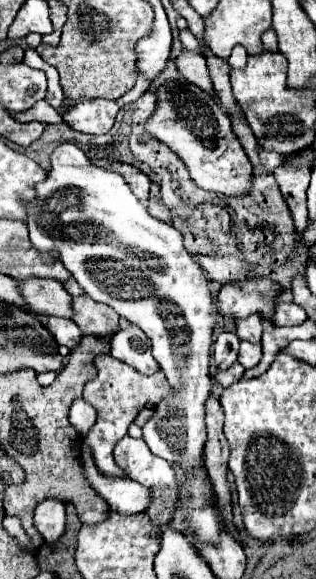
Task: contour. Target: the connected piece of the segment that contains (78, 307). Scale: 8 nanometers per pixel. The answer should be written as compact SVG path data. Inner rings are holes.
M89 295L73 297L73 317L83 335L105 337L119 327L119 317L109 305L93 301Z

